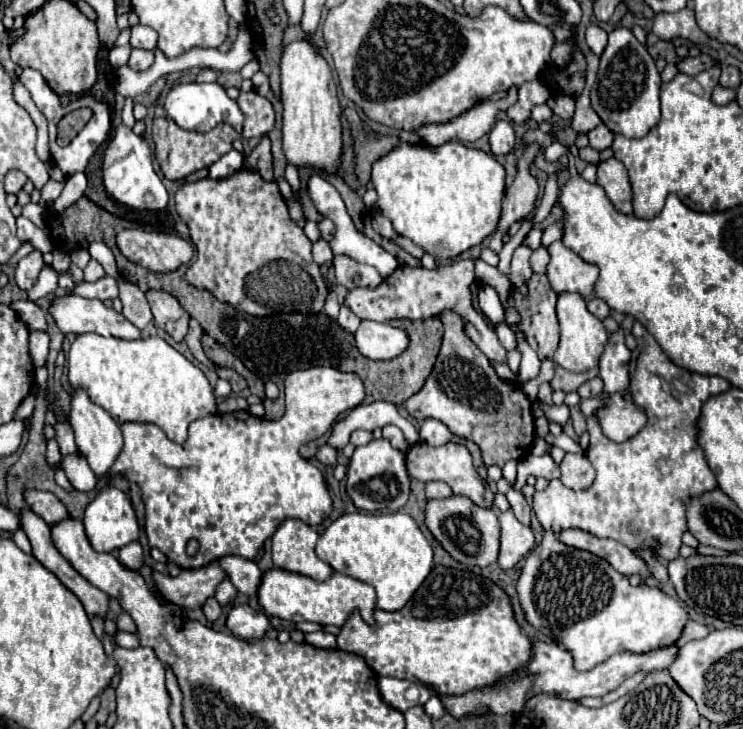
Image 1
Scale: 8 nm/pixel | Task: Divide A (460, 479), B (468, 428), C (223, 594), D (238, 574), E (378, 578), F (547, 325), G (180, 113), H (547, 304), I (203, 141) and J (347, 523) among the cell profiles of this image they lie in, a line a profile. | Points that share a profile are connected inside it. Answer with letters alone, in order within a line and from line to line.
A
B
C
D
E J
F H
G
I

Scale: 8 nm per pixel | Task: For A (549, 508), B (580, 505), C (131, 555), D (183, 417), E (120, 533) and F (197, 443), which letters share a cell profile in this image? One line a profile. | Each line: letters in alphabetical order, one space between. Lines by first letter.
A B
C
D
E
F

